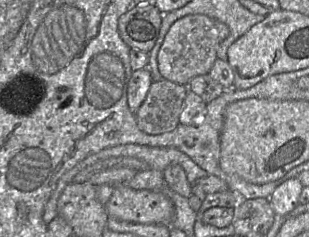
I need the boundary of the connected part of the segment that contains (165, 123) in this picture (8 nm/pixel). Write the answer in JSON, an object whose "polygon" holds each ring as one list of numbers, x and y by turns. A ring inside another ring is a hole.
{"polygon":[[164,78,153,81,135,113,139,128,150,135,174,130,180,124,179,117,187,92,187,86]]}

